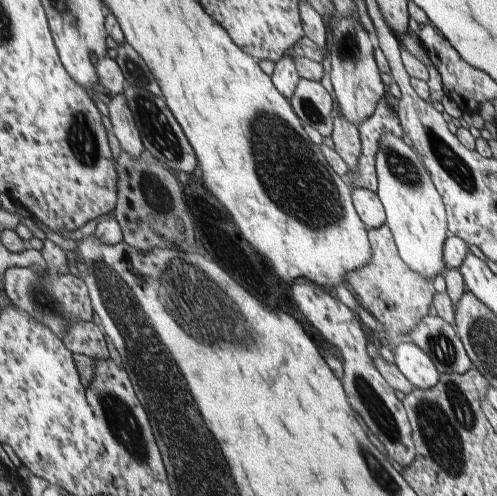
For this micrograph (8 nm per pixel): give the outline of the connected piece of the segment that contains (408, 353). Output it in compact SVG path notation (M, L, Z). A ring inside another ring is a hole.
M400 344L393 354L394 364L415 388L426 390L438 384L441 373L417 344Z

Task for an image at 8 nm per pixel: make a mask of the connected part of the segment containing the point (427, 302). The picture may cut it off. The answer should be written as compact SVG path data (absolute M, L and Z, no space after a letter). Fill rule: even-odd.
M388 225L367 229L367 235L372 258L361 269L349 273L346 279L350 282L361 307L384 324L386 330L392 330L394 334L408 335L417 327L417 323L429 315L428 310L437 293L434 289L434 278L429 279L406 266Z

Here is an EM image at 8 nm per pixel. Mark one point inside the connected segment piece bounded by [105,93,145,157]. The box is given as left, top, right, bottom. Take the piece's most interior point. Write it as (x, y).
(123, 123)

